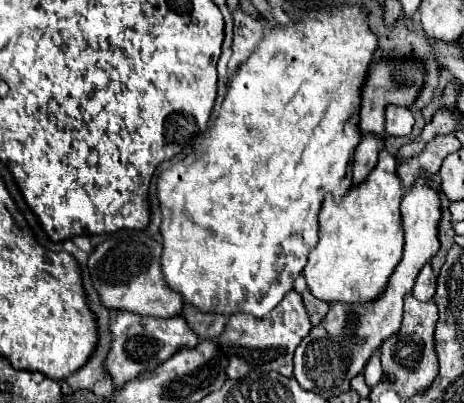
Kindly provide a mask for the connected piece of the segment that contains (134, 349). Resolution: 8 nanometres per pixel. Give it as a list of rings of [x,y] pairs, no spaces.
[[[118,310],[116,318],[112,320],[112,350],[106,358],[108,374],[114,378],[116,386],[136,378],[142,370],[154,370],[158,364],[166,362],[172,354],[180,348],[192,348],[198,344],[198,336],[188,326],[182,314],[172,318],[154,318],[154,316],[140,316],[128,310]]]

